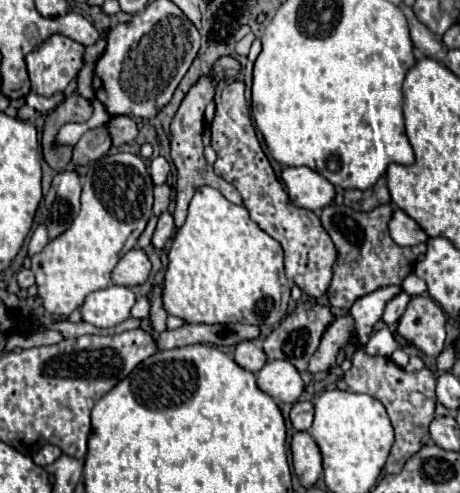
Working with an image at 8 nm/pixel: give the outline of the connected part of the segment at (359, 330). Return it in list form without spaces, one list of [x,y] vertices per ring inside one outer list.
[[[384,286],[380,290],[374,290],[372,294],[366,294],[364,298],[358,298],[354,306],[350,308],[352,320],[354,320],[354,336],[352,344],[366,344],[376,328],[376,324],[382,320],[386,304],[400,292],[398,286]]]

